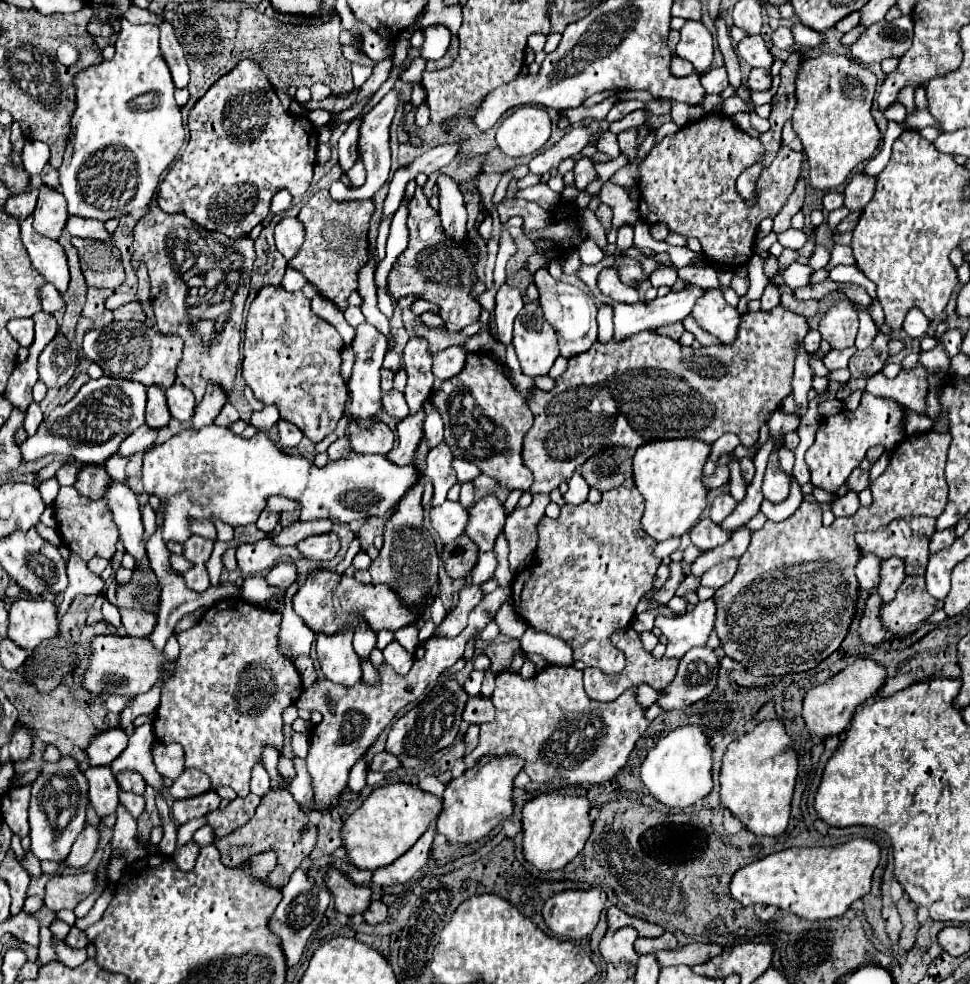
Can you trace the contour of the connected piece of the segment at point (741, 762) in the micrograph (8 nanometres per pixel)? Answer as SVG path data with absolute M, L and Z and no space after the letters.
M764 720L728 746L720 772L720 798L750 832L780 836L788 826L796 776L798 754L792 738L780 720Z

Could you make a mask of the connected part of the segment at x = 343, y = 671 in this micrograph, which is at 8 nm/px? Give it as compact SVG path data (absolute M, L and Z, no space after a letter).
M344 630L336 632L336 636L320 634L316 638L316 652L322 674L328 680L344 686L354 686L362 676L360 656L352 648L352 636L354 630Z

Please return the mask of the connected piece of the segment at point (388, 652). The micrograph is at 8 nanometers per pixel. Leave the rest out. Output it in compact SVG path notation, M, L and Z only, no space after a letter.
M392 640L384 650L384 658L386 662L398 672L398 674L408 674L408 670L412 668L412 662L414 662L414 656L410 652L406 652L396 640Z

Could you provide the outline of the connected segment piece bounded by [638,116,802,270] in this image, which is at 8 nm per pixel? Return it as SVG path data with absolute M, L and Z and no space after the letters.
M704 116L676 134L666 136L640 164L640 220L644 224L664 222L670 232L698 238L710 264L736 270L752 258L756 230L764 218L774 218L790 198L798 178L802 154L782 146L770 168L762 170L758 182L758 206L748 208L736 192L736 178L744 168L764 158L762 144L744 134L726 116Z

